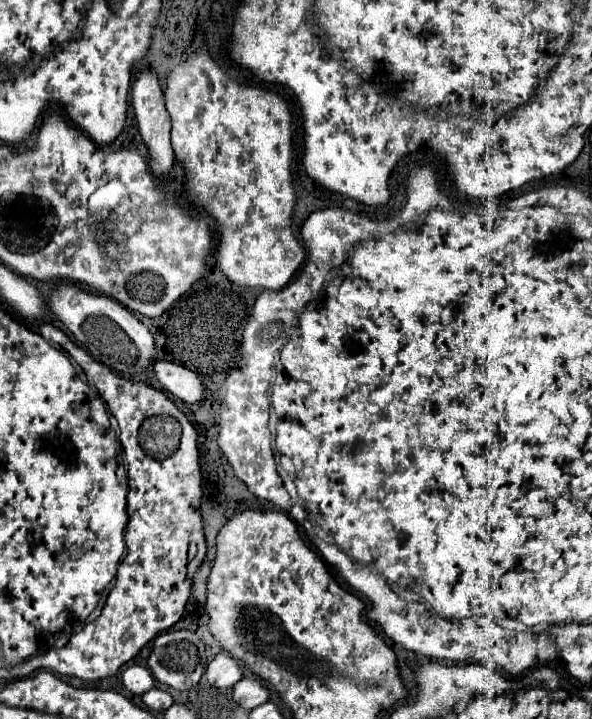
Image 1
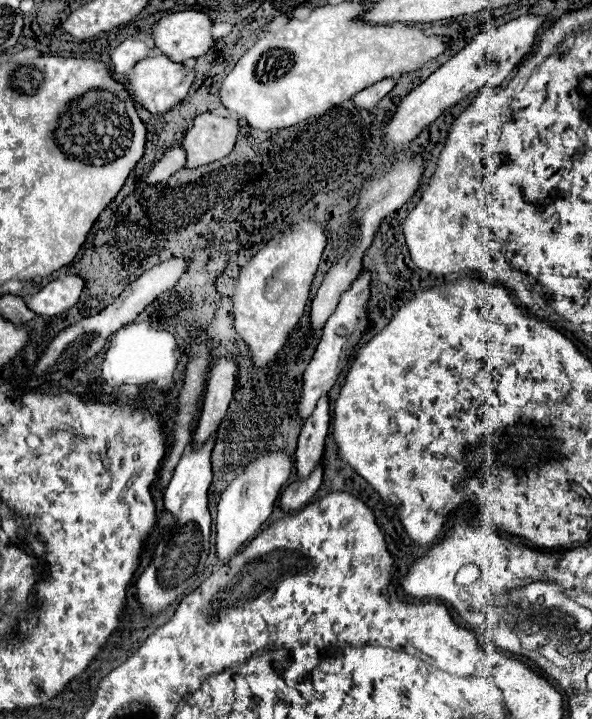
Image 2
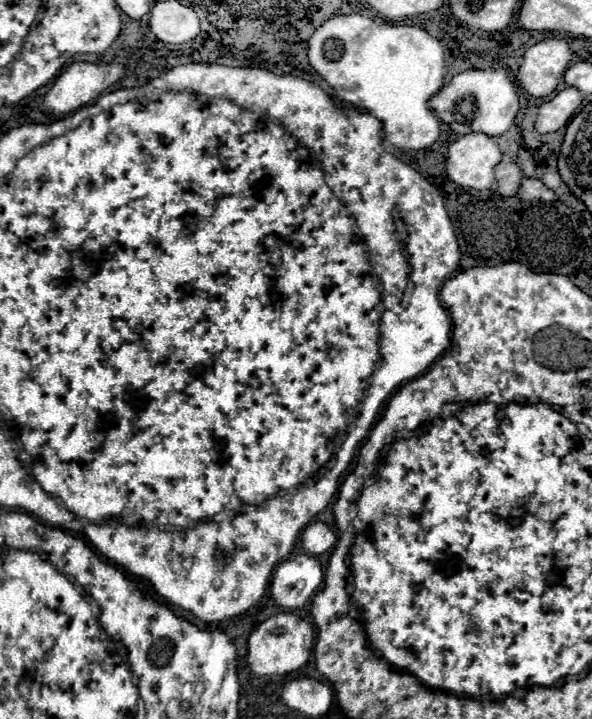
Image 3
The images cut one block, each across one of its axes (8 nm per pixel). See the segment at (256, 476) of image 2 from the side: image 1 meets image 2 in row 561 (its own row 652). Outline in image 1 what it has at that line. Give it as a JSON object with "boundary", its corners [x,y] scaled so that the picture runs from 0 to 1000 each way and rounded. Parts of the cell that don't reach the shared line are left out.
{"boundary":[[[375,904],[348,929],[348,943],[365,957],[392,957],[409,943],[409,929],[399,915]]]}

